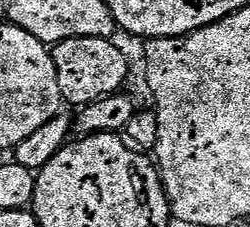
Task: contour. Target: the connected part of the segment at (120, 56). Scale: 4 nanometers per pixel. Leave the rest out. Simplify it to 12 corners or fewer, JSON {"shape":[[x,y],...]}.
{"shape":[[112,40],[51,49],[60,95],[75,106],[121,91],[128,60]]}

